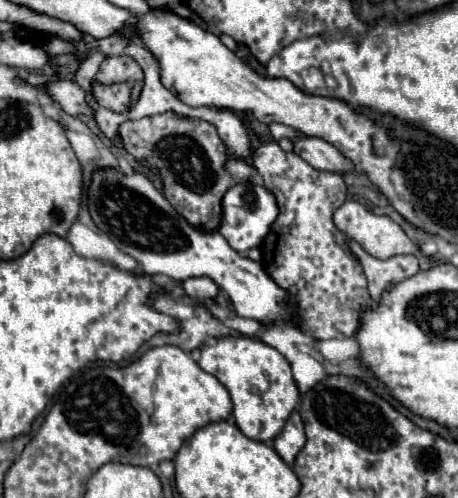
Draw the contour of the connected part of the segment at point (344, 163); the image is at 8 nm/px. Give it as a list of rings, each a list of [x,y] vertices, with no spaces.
[[[300,136],[294,140],[294,152],[306,160],[316,170],[332,170],[332,172],[348,172],[352,164],[344,158],[332,144],[314,136]]]

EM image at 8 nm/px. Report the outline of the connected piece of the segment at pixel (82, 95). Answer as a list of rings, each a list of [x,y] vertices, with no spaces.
[[[56,80],[54,84],[50,84],[46,88],[46,92],[56,100],[60,102],[60,106],[64,108],[64,112],[72,114],[72,116],[88,116],[88,118],[94,118],[94,110],[88,106],[86,102],[86,90],[80,88],[76,82],[70,82],[70,80]]]

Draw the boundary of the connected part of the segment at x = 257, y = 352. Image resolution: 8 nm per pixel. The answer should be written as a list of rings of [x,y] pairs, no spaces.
[[[226,336],[216,344],[202,346],[200,368],[212,376],[216,376],[232,396],[234,402],[234,420],[244,436],[270,442],[274,440],[282,428],[286,426],[290,414],[294,412],[300,392],[292,378],[290,362],[272,346],[246,338],[246,336]]]

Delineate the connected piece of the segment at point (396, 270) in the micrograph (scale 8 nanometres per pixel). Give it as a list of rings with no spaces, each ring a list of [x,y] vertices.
[[[346,238],[348,248],[358,256],[366,280],[368,280],[368,292],[374,302],[380,302],[382,292],[398,280],[404,280],[408,276],[414,276],[418,272],[418,258],[416,256],[392,256],[388,260],[378,260],[370,254],[366,254],[358,242]]]

